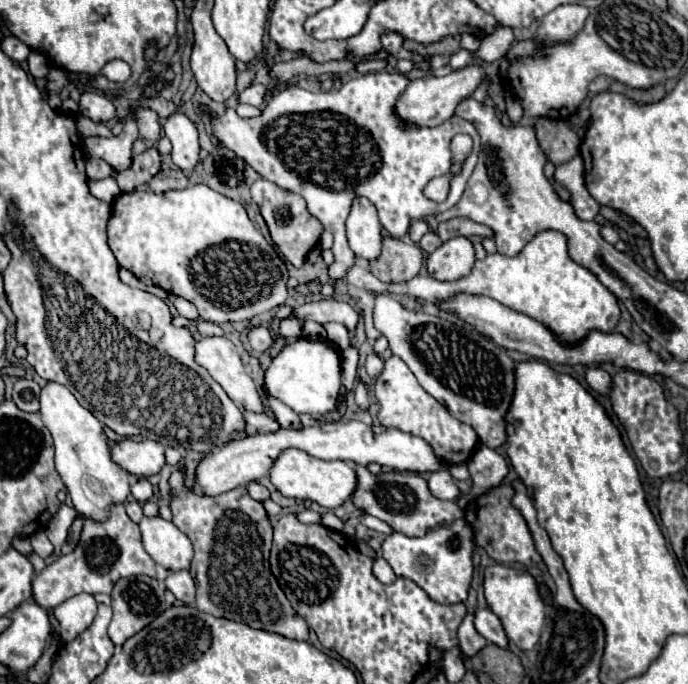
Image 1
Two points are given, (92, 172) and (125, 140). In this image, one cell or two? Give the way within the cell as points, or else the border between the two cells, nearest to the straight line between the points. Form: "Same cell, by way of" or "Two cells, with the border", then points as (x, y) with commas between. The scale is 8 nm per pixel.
Two cells, with the border (87, 158), (106, 160), (116, 170), (116, 174)

